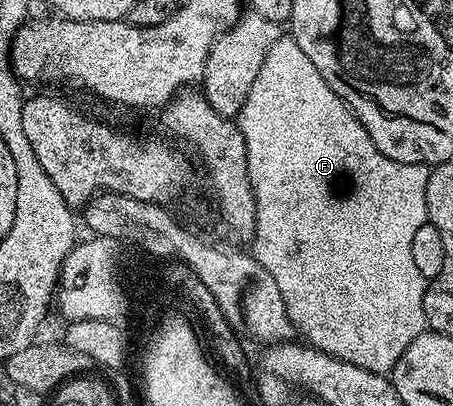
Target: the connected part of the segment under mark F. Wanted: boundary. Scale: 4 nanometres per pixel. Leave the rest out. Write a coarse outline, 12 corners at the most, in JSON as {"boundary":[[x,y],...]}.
{"boundary":[[291,35],[235,118],[253,258],[314,349],[426,332],[429,169]]}

